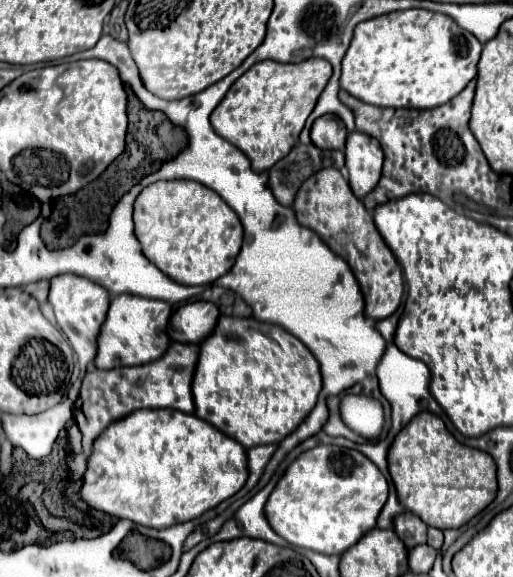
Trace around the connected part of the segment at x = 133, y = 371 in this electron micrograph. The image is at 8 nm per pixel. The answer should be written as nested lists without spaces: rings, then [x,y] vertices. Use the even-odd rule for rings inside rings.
[[[174,342],[162,358],[142,364],[142,366],[132,366],[132,368],[122,368],[122,370],[94,370],[88,372],[82,380],[80,388],[80,410],[84,412],[86,424],[80,428],[82,430],[82,446],[84,454],[90,454],[94,438],[114,420],[120,420],[128,416],[134,410],[140,408],[174,408],[180,412],[194,412],[194,402],[192,402],[192,374],[196,368],[198,360],[198,344],[180,344]]]

